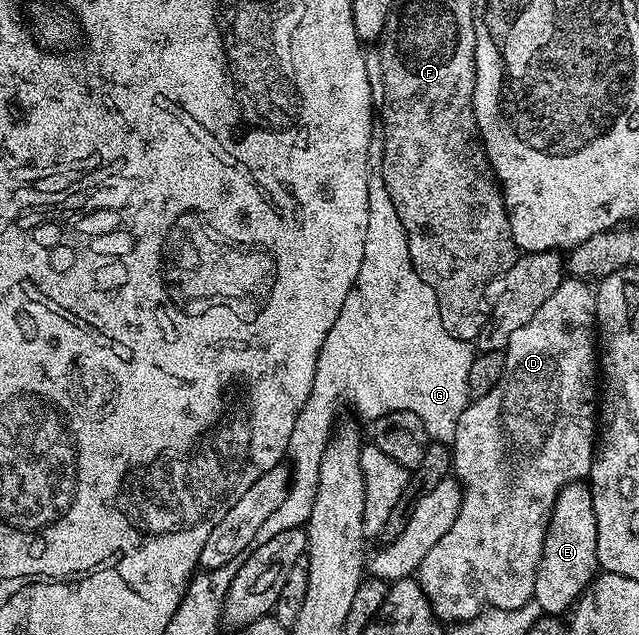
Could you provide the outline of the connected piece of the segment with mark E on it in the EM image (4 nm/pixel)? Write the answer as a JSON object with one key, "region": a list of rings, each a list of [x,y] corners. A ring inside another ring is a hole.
{"region":[[[586,482],[566,484],[552,506],[548,530],[542,543],[542,557],[536,570],[533,599],[543,614],[561,617],[573,609],[578,597],[598,571],[596,510],[592,506],[590,485]]]}

